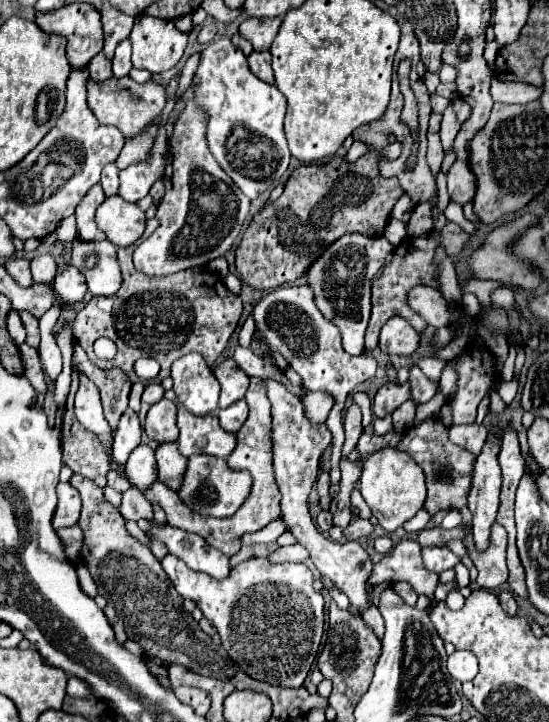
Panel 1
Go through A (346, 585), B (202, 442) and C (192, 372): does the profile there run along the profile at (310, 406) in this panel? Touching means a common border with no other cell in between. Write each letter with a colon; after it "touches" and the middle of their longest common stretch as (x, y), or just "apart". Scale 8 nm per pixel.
A: touches (305, 416)
B: apart
C: apart

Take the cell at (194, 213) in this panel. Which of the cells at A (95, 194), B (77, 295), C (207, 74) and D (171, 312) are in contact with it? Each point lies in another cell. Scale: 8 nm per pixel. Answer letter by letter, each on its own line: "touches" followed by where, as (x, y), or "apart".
A: apart
B: apart
C: touches (209, 146)
D: touches (141, 243)

